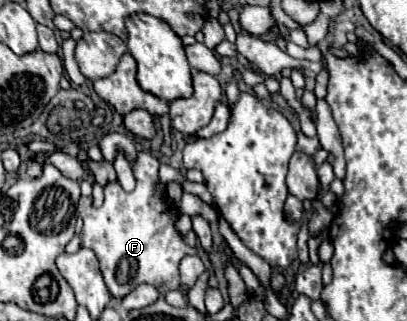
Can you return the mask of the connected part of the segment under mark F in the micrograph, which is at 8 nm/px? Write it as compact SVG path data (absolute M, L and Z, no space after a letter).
M139 151L133 163L137 185L131 193L123 191L119 181L109 181L101 207L93 207L91 197L81 197L77 205L77 213L83 219L81 247L95 251L109 293L117 299L123 299L141 283L157 289L179 289L179 261L185 255L197 253L197 247L189 247L175 229L179 207L169 201L165 189L159 189L159 165L157 155Z

